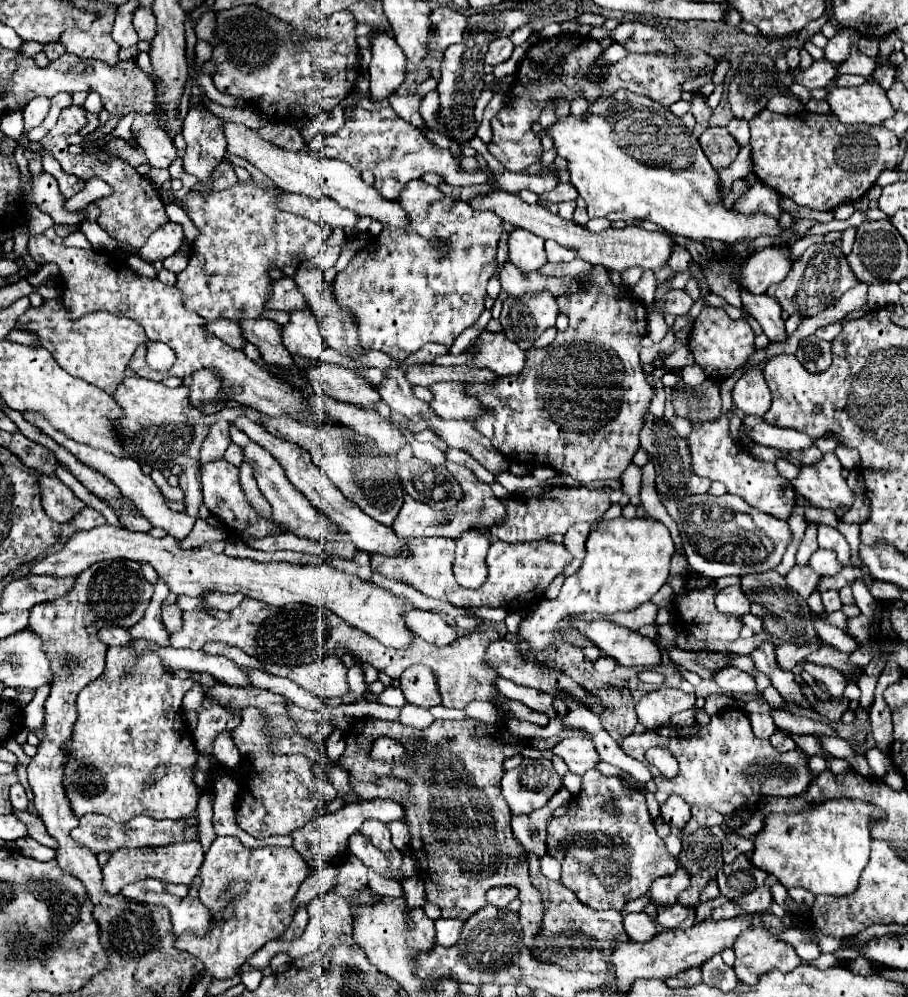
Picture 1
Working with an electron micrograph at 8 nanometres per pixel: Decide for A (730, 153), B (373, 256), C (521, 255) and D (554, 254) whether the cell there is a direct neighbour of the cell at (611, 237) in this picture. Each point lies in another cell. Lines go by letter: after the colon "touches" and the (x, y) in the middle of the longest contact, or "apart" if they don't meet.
A: apart
B: touches (485, 210)
C: touches (530, 232)
D: touches (575, 249)

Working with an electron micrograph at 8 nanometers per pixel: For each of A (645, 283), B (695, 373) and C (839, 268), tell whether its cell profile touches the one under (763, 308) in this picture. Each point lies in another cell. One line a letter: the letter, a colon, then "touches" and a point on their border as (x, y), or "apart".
A: apart
B: apart
C: touches (775, 299)

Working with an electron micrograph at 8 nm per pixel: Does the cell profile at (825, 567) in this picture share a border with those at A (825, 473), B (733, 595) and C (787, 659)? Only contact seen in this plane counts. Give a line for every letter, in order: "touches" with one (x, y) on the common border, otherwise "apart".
A: apart
B: apart
C: apart

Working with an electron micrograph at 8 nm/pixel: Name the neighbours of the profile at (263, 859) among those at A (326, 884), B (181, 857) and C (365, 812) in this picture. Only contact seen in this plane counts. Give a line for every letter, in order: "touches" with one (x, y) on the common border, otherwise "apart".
A: touches (297, 891)
B: touches (201, 863)
C: touches (299, 854)

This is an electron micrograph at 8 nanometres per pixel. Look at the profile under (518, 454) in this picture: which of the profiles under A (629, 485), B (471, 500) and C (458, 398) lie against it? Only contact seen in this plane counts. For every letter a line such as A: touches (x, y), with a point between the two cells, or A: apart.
A: touches (624, 471)
B: apart
C: touches (466, 394)

